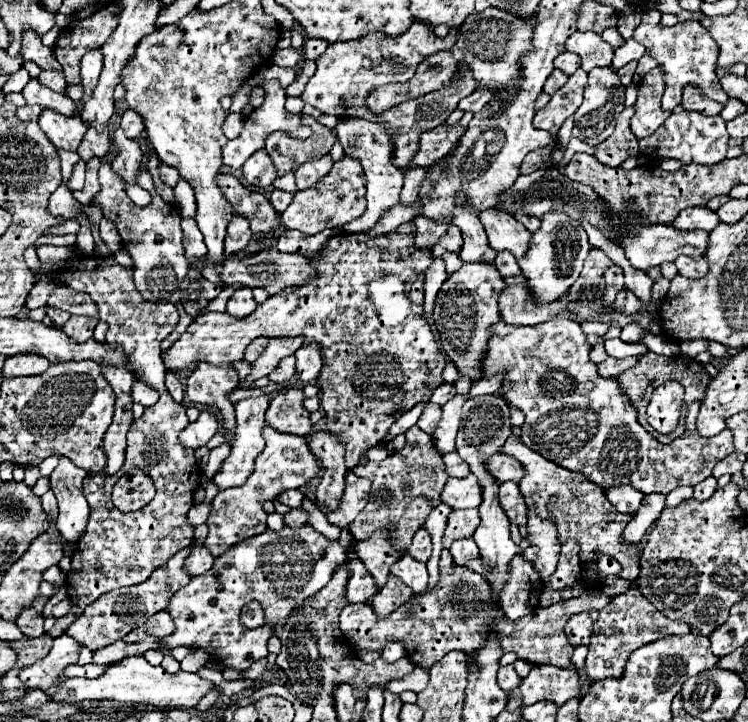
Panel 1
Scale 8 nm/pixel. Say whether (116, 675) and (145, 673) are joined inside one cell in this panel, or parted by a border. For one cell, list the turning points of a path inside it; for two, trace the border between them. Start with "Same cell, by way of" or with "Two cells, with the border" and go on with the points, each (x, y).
Same cell, by way of (132, 680)

